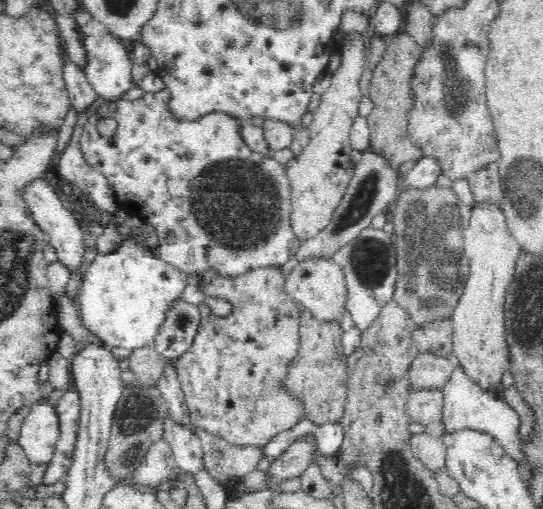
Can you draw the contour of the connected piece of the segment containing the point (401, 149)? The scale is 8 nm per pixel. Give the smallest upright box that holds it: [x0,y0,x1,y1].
[365,31,421,171]

